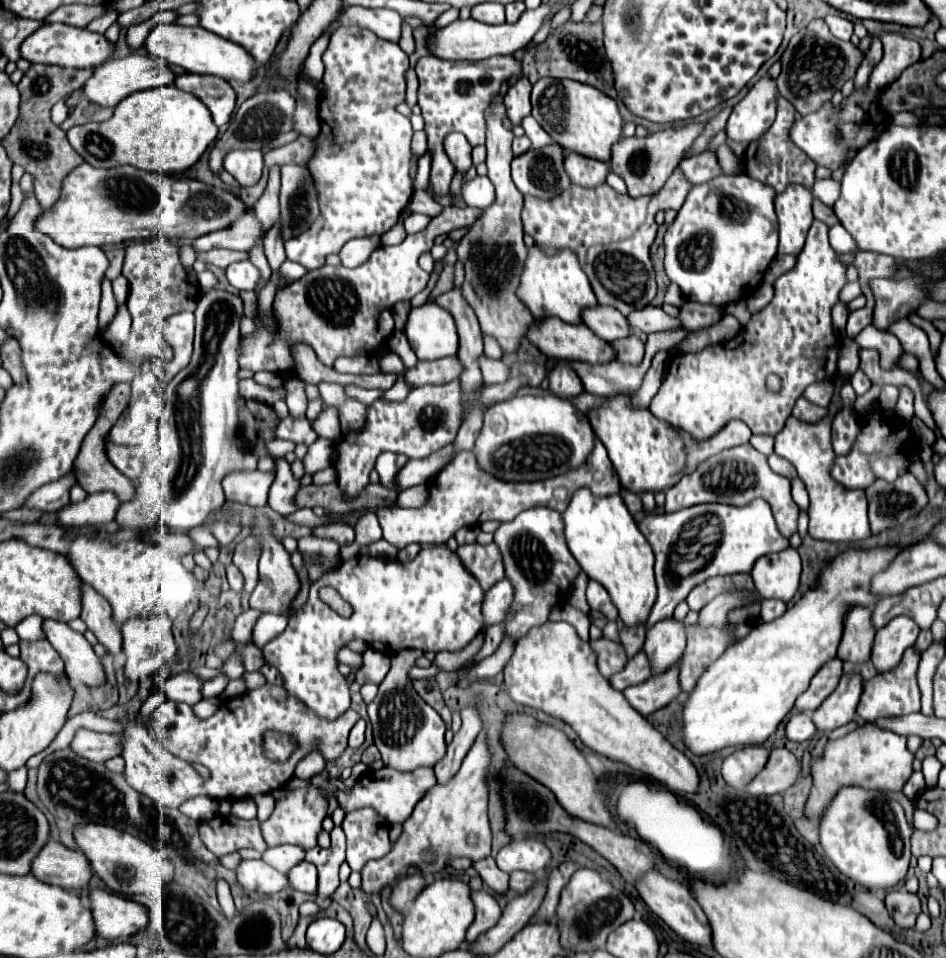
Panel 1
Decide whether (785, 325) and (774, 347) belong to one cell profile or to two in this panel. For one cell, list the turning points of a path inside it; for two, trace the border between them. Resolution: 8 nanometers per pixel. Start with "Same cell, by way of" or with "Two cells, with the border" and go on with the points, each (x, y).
Same cell, by way of (774, 340)

